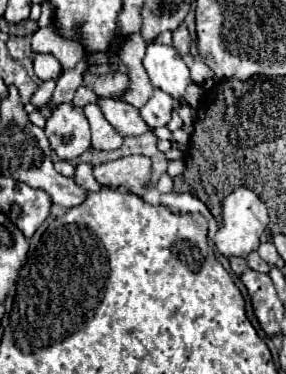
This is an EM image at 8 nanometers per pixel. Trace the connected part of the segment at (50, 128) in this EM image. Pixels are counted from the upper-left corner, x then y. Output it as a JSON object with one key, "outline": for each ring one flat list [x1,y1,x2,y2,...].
{"outline":[[73,103,55,107,47,119,45,133,49,137,51,149,59,155,59,159,71,161,91,147,89,121,83,113,83,107,75,107]]}

